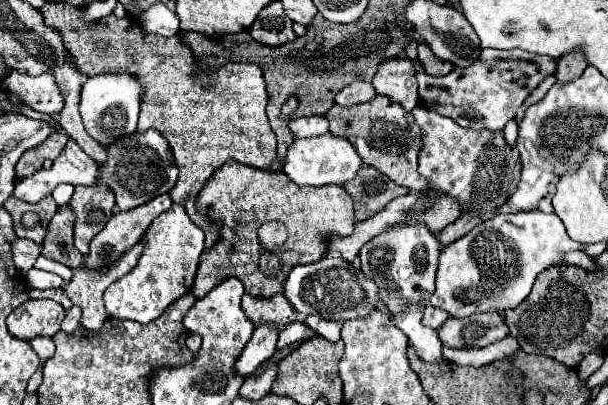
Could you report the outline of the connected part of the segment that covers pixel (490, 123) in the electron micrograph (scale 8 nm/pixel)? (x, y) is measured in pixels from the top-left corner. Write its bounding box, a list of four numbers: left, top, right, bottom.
[405,31,557,132]

